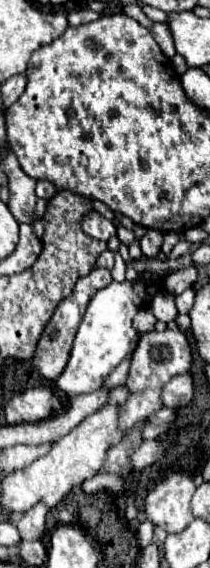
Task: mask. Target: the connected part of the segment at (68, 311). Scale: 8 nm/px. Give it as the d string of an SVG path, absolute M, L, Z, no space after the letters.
M95 268L89 276L79 278L77 284L75 284L75 288L73 288L73 294L69 298L65 298L57 306L53 318L45 326L45 330L43 330L43 334L41 334L41 338L39 338L37 346L35 346L35 354L33 354L33 360L31 360L33 366L35 366L35 370L39 372L39 376L43 380L53 382L53 380L57 380L61 376L61 370L65 370L65 362L69 362L69 350L73 348L73 338L77 334L77 326L81 324L81 318L85 314L85 308L87 308L89 300L95 296L95 292L101 290L101 288L105 288L107 284L111 284L109 270Z

